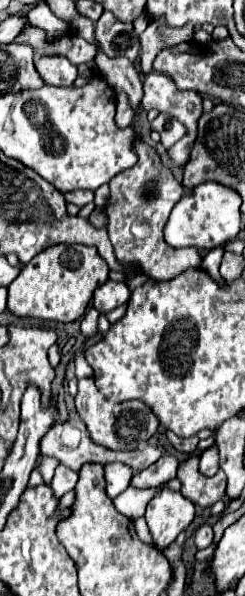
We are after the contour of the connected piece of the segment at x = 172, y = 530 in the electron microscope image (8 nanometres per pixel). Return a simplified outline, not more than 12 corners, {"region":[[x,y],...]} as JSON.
{"region":[[161,491],[145,511],[153,543],[165,551],[195,517],[179,491]]}

